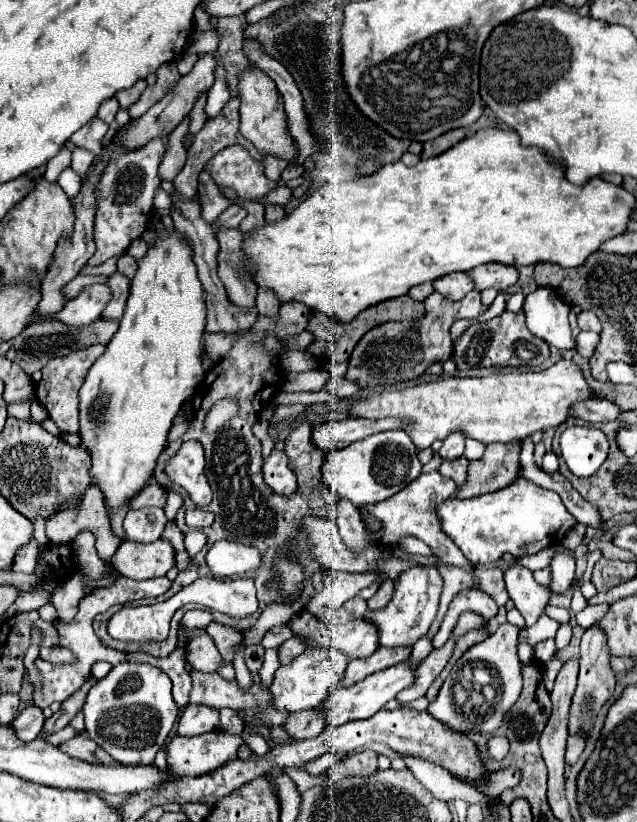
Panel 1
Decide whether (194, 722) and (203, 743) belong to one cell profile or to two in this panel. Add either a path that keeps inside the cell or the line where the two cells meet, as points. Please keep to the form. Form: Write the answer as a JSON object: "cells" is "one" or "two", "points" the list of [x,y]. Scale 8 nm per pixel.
{"cells":"two","points":[[175,732],[182,736],[197,736],[198,734],[205,734],[206,732],[210,733],[214,730],[221,729]]}

